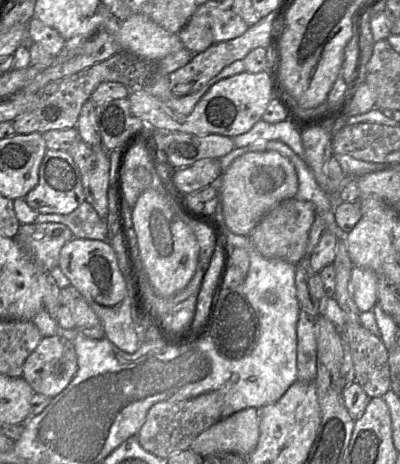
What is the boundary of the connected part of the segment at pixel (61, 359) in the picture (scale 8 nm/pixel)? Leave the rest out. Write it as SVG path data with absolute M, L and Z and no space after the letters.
M59 335L44 337L26 359L22 377L35 393L54 398L72 381L78 370L75 348Z

